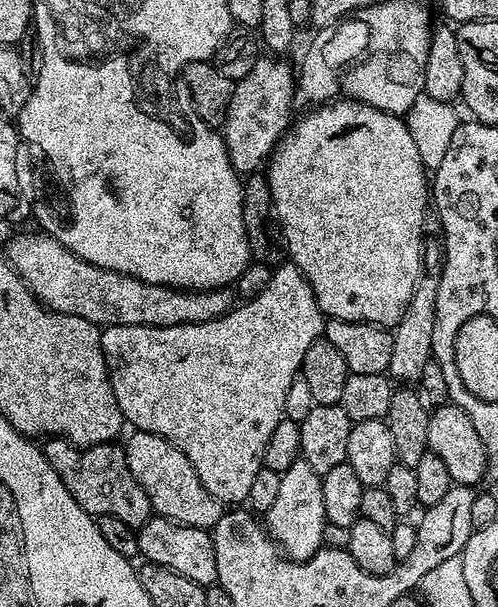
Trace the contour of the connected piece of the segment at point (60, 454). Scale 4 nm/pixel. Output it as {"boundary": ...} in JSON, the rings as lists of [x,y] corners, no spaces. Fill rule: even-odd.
{"boundary":[[[47,438],[41,449],[53,472],[61,476],[61,484],[69,488],[69,496],[73,496],[73,500],[77,500],[77,504],[81,504],[87,514],[117,516],[117,520],[136,528],[153,517],[149,496],[145,496],[141,484],[133,480],[133,472],[129,472],[122,445],[106,442],[82,447],[74,446],[63,438]]]}

